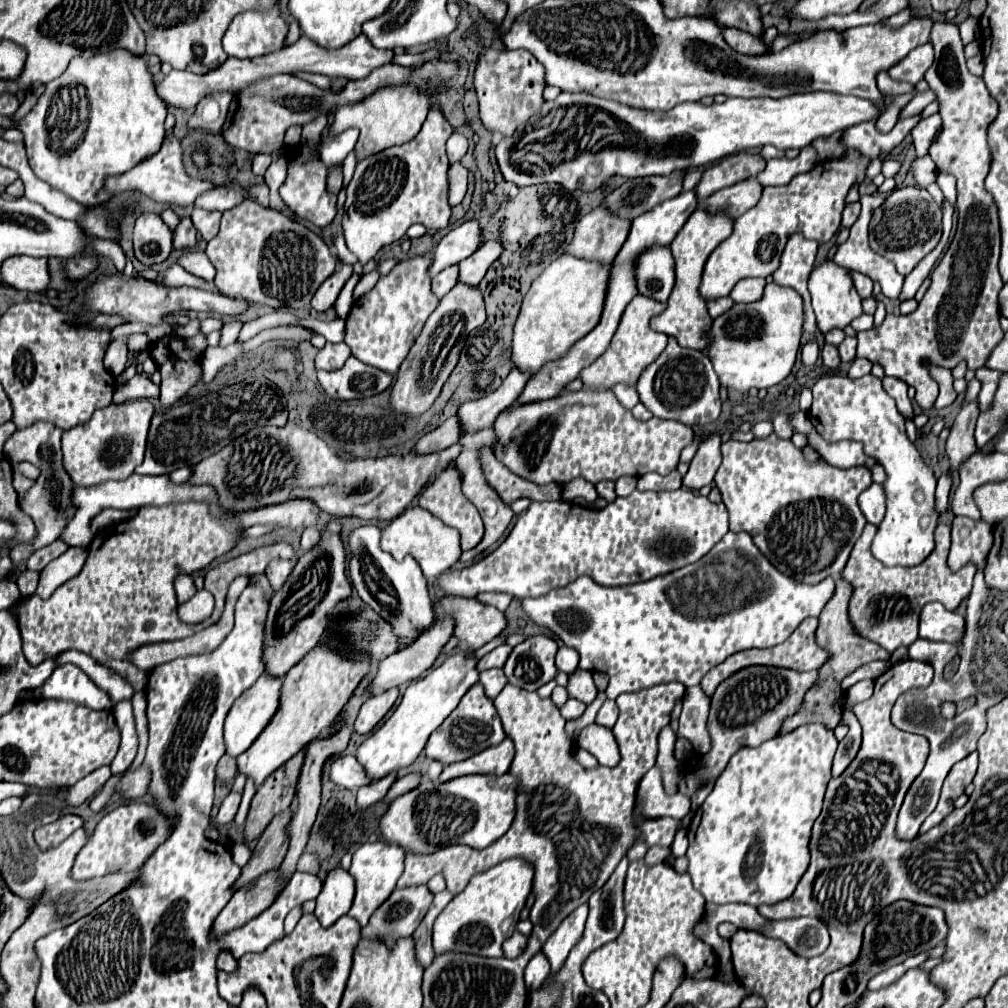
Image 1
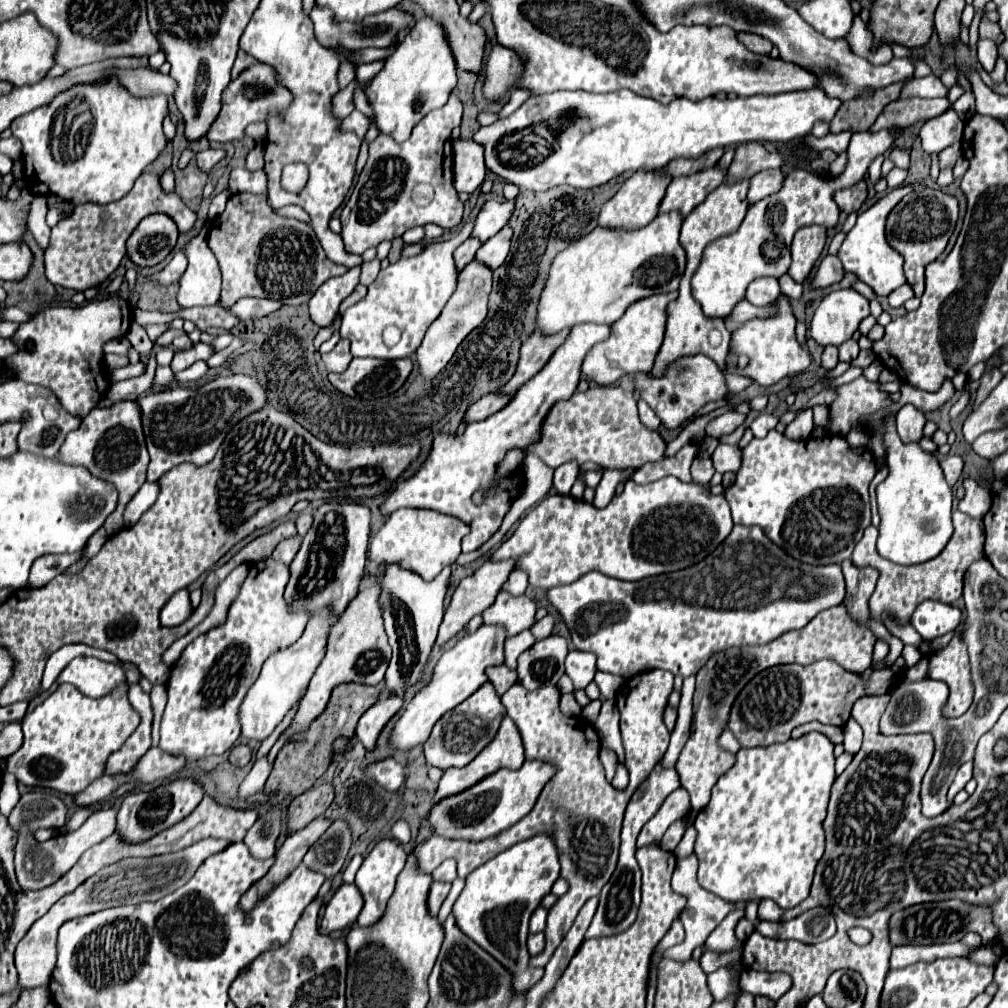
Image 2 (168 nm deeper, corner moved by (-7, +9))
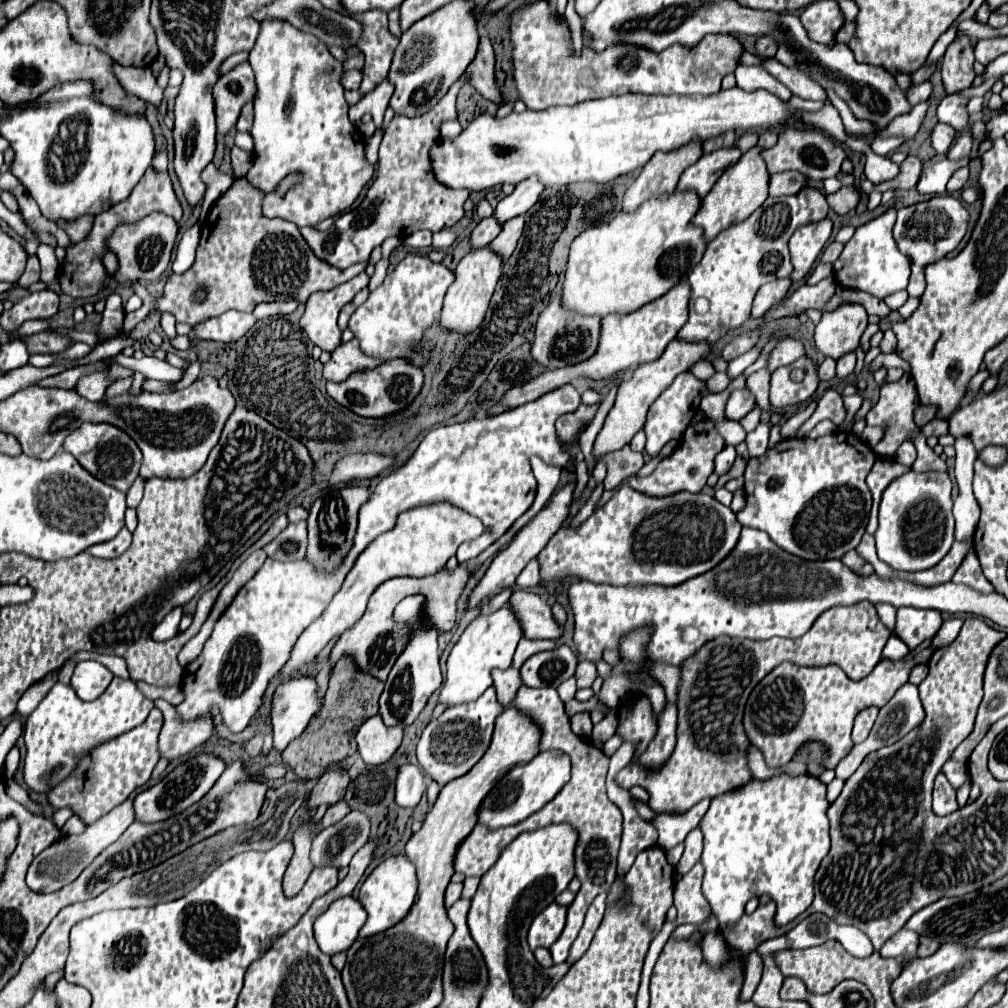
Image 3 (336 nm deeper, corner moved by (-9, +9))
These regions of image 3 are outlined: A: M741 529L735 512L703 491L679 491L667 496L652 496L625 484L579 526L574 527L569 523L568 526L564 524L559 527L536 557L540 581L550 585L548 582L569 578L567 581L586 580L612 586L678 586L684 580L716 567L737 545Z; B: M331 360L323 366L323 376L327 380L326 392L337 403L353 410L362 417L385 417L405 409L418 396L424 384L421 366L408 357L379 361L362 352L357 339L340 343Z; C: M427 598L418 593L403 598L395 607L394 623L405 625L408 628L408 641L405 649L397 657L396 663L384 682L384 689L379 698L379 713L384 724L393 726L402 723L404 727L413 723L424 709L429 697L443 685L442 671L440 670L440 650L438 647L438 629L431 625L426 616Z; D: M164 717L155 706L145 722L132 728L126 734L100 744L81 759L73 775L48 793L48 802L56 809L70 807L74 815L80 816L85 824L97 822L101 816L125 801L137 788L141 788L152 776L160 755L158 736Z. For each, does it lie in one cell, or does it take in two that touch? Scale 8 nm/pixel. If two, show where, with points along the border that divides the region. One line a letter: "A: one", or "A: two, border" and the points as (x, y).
A: one
B: two, border (380, 362), (374, 367), (357, 369), (340, 381), (327, 381)
C: one
D: one

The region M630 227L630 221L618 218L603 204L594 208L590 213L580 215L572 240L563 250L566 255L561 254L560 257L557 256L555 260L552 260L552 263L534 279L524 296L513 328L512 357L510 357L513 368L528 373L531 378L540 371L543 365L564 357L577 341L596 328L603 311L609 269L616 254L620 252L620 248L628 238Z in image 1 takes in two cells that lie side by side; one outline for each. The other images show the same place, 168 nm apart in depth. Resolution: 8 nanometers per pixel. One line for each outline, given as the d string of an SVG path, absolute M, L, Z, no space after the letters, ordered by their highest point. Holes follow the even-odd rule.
M600 204L590 213L580 215L572 240L563 253L600 265L612 264L628 238L630 227L630 221L618 218Z
M561 254L560 257L557 256L555 260L552 260L552 263L534 279L524 296L513 328L512 357L510 357L513 368L528 373L531 378L540 371L543 365L564 357L577 341L596 328L603 311L610 268L611 264L600 265L595 261L572 255Z

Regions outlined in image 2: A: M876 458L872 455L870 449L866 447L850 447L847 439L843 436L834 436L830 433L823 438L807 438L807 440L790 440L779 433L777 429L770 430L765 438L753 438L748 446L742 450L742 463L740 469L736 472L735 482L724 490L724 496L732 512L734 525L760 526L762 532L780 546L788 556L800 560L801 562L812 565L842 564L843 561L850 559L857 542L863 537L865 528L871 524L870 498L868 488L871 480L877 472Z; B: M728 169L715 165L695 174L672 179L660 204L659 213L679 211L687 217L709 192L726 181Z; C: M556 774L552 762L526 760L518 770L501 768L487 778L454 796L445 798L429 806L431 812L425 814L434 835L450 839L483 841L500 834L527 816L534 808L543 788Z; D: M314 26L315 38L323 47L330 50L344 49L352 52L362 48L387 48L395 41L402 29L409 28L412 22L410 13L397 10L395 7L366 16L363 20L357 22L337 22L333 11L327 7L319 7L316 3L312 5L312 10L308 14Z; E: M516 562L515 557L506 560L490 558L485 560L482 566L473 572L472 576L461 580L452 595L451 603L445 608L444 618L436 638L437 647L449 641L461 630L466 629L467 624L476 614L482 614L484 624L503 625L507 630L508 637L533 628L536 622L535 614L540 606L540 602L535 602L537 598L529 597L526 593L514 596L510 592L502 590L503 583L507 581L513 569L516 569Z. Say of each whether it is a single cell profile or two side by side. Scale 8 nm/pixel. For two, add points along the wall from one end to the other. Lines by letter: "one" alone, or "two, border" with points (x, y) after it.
A: one
B: one
C: one
D: one
E: two, border (502, 591), (492, 602), (482, 613)

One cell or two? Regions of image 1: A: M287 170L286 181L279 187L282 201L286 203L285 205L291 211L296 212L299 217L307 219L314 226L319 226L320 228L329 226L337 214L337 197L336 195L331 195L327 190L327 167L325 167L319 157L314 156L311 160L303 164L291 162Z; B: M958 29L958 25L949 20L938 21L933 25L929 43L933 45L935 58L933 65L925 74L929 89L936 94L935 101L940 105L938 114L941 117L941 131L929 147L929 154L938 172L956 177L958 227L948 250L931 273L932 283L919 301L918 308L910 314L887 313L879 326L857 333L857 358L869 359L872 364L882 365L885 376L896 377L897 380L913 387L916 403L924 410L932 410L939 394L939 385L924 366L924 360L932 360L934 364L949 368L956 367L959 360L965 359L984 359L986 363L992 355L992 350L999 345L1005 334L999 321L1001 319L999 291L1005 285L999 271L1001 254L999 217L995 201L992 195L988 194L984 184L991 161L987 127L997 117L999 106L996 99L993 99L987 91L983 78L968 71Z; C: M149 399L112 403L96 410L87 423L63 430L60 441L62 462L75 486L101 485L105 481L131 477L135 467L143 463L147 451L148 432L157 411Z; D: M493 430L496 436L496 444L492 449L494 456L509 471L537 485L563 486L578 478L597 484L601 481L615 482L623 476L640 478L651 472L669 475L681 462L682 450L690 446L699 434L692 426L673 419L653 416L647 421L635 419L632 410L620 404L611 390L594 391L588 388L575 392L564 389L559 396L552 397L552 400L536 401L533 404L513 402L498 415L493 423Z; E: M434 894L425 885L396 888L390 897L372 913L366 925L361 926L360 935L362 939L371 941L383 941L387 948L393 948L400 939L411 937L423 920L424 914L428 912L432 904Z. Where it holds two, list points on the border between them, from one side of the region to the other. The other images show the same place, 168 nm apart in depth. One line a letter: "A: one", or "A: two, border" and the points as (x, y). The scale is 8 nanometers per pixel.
A: one
B: one
C: one
D: one
E: one

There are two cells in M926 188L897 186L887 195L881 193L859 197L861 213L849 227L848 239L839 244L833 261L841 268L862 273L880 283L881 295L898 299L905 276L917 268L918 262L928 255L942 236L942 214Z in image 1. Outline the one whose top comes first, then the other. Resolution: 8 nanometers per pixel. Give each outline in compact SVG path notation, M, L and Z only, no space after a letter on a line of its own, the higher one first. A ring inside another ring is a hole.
M897 186L885 195L880 208L875 209L869 223L869 246L874 253L885 257L895 265L896 272L908 274L917 268L918 262L928 255L942 236L942 214L926 188L920 186Z
M881 193L859 197L859 203L861 203L860 216L858 216L857 221L852 224L852 227L849 227L850 237L848 237L844 243L839 244L840 247L838 247L833 261L840 265L841 268L848 268L851 269L852 272L862 273L872 279L872 281L880 283L882 288L881 295L889 299L898 299L904 285L905 276L896 272L895 265L893 265L891 261L887 261L885 257L874 253L871 246L869 246L869 223L875 209L880 208L884 200L885 195Z

